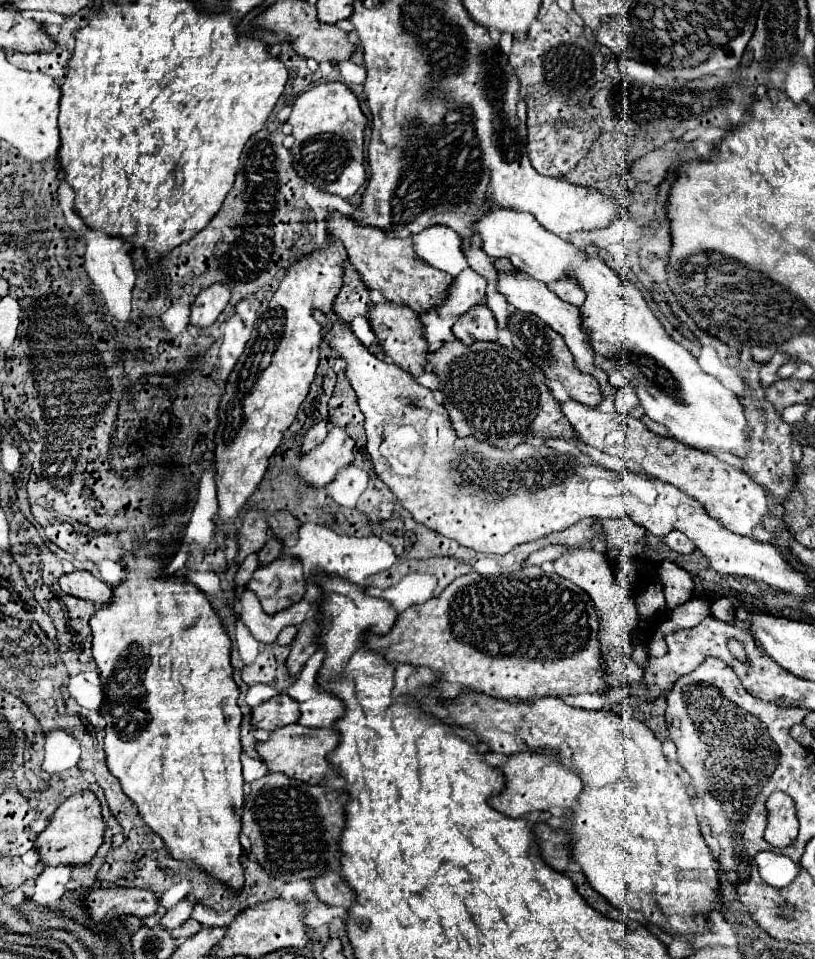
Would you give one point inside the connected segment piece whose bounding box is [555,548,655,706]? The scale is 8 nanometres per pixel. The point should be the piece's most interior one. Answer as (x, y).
(585, 567)

